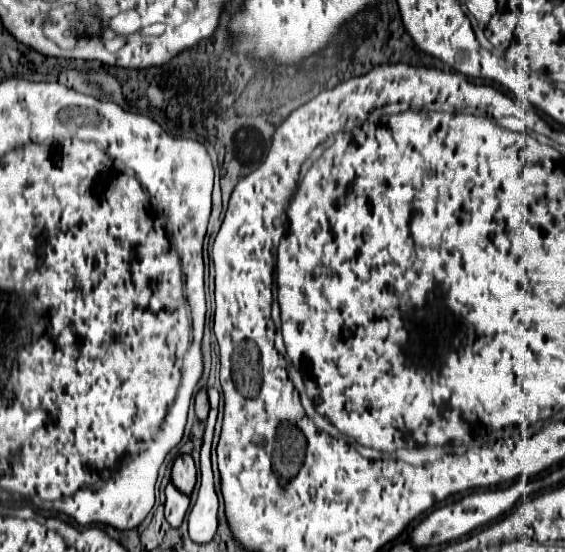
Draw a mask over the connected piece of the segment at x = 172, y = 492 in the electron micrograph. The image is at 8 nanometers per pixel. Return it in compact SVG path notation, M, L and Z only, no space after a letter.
M171 483L165 489L165 519L171 527L179 527L185 519L185 513L189 509L189 497L185 497L183 493L179 493Z

